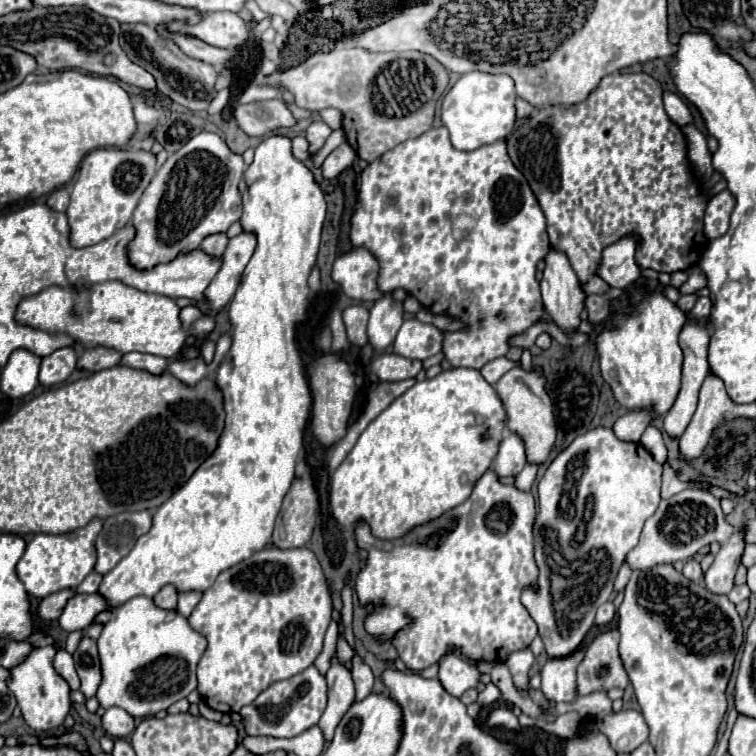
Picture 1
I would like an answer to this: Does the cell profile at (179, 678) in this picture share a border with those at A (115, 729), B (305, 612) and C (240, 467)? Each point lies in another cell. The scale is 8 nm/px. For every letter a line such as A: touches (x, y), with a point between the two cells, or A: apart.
A: touches (124, 710)
B: touches (202, 653)
C: touches (125, 602)

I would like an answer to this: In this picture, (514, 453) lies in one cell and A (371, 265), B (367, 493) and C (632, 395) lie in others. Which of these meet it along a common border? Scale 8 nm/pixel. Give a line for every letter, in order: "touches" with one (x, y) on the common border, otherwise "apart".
A: apart
B: touches (497, 449)
C: apart

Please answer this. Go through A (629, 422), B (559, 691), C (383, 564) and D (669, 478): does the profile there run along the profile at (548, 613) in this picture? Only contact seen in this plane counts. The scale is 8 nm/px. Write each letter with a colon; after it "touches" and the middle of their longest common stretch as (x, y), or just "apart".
A: touches (622, 439)
B: touches (566, 655)
C: touches (537, 567)
D: touches (661, 481)

